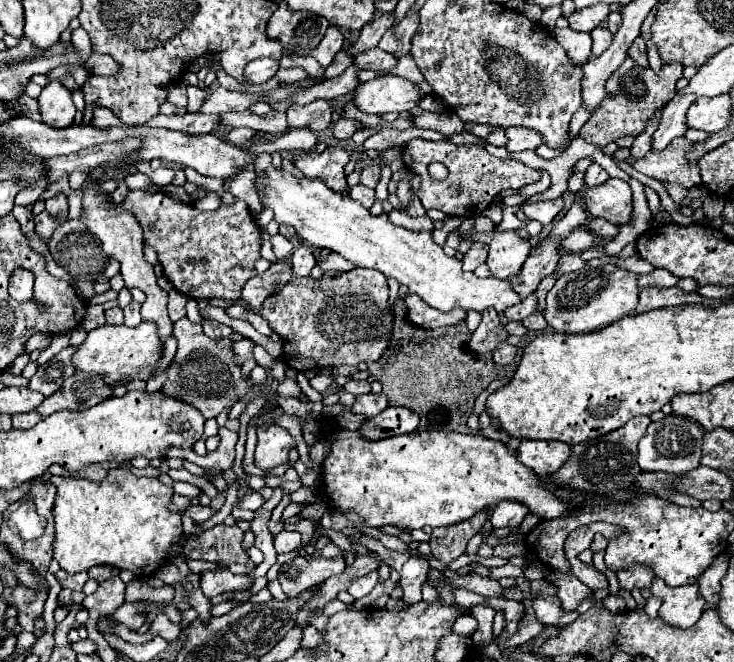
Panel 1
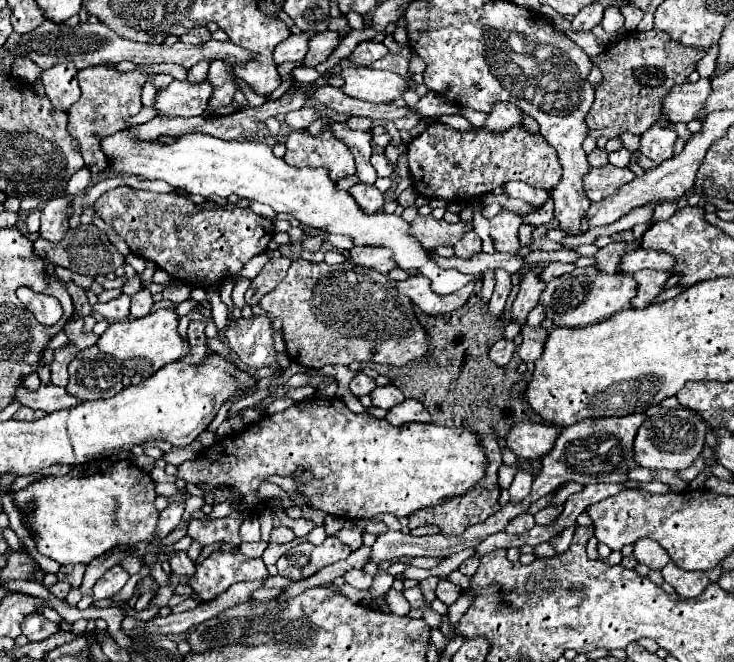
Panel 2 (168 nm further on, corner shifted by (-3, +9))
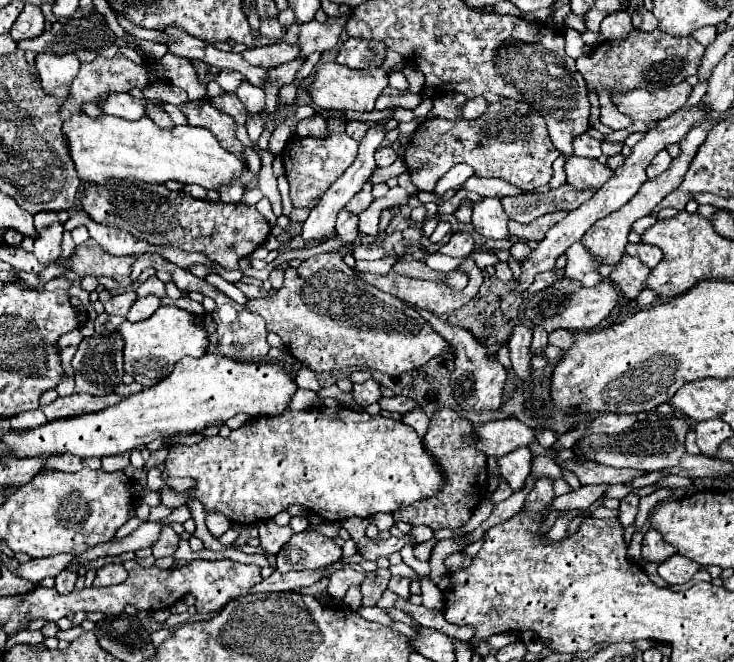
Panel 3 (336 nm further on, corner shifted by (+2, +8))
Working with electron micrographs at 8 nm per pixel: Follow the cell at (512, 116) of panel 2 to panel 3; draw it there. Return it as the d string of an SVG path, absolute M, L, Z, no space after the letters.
M484 97L470 99L470 101L466 101L466 105L462 109L462 117L464 119L478 119L478 115L484 115L486 107L488 107L488 101Z

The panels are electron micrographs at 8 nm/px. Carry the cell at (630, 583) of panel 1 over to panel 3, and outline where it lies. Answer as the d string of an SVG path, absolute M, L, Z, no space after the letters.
M654 529L646 531L644 539L642 539L642 559L650 561L650 563L662 563L664 559L668 559L670 555L674 555L676 549L668 543L662 541L662 535Z

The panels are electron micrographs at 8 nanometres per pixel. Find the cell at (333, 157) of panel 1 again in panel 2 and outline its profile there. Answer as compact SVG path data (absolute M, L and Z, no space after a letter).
M323 124L321 134L311 134L307 130L291 132L285 144L285 162L289 166L325 168L333 182L355 174L355 160L351 150L331 134L329 124Z

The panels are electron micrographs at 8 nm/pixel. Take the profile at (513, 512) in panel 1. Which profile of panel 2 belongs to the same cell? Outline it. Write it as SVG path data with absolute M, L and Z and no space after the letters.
M519 470L509 486L509 496L511 496L511 502L521 502L523 498L527 498L527 494L531 492L531 482L533 482L533 476L531 472L527 470Z

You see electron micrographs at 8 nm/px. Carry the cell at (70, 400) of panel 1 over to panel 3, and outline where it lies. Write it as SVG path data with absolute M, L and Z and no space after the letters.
M110 333L106 337L92 335L90 339L84 339L72 359L74 369L74 381L76 393L90 393L90 395L110 395L114 389L122 383L122 339L116 333Z

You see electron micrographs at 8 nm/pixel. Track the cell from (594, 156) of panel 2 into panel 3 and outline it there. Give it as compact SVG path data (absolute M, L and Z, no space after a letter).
M582 133L578 139L574 139L574 155L598 159L598 157L602 155L602 151L600 151L600 141L592 139L588 133Z

